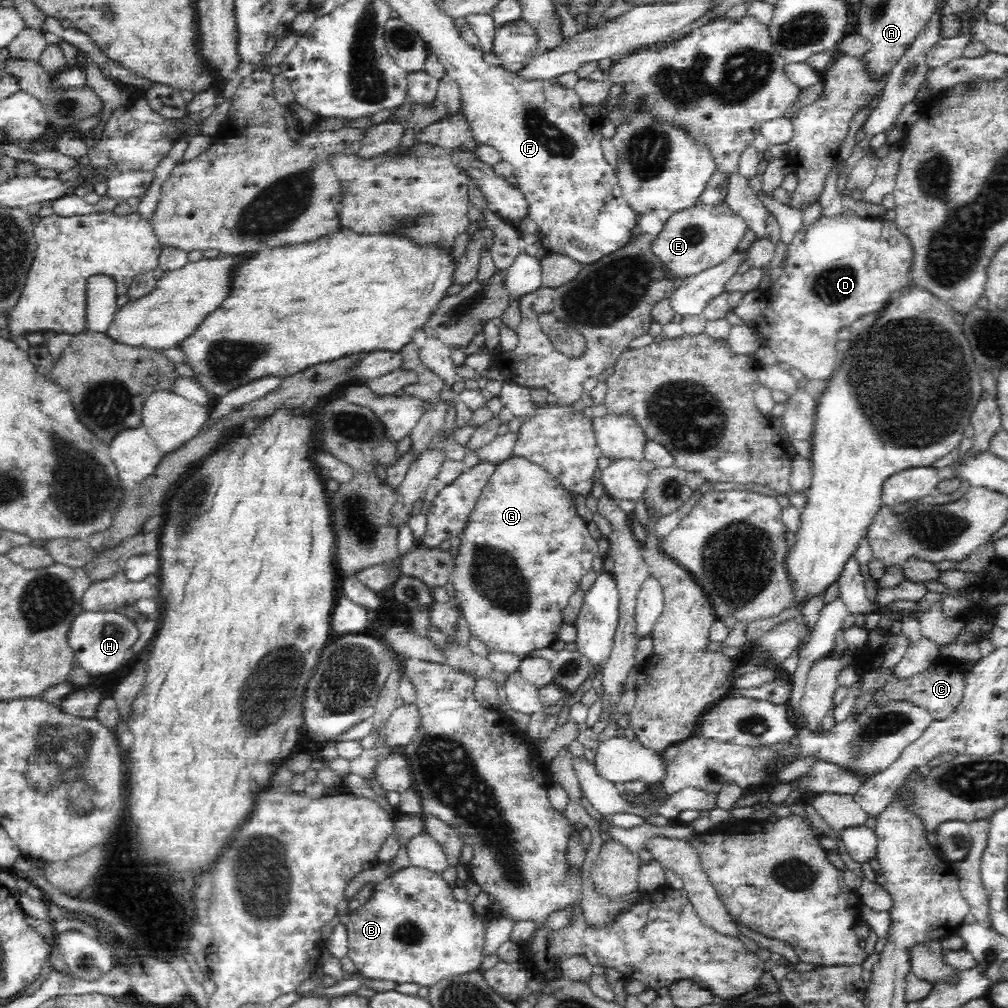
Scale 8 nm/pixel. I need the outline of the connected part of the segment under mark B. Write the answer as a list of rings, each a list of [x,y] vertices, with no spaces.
[[[412,865],[400,870],[392,870],[384,880],[375,884],[371,897],[366,901],[366,904],[351,912],[349,921],[345,925],[348,929],[349,950],[347,956],[354,962],[358,972],[372,980],[389,980],[396,983],[415,982],[420,984],[421,987],[429,987],[443,978],[448,978],[448,976],[464,974],[472,970],[478,971],[483,961],[482,956],[484,954],[482,954],[482,950],[486,946],[487,922],[476,915],[472,905],[467,901],[458,902],[454,898],[452,889],[442,878],[440,872],[430,872],[424,868],[416,868]]]

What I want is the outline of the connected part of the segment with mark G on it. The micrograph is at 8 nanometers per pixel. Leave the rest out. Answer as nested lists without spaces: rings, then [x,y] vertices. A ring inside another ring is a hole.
[[[512,455],[508,460],[496,466],[492,476],[481,490],[466,526],[458,536],[460,547],[458,548],[458,554],[454,556],[454,568],[450,582],[454,585],[454,592],[456,592],[456,598],[458,598],[458,602],[462,607],[465,622],[468,623],[470,636],[478,638],[492,653],[512,654],[522,659],[522,661],[534,654],[542,653],[546,648],[552,648],[556,644],[560,628],[564,624],[562,610],[566,608],[570,596],[579,588],[583,576],[589,570],[592,570],[592,561],[599,552],[599,544],[590,535],[588,523],[584,522],[575,511],[571,492],[563,488],[558,480],[552,477],[545,468],[534,464],[527,458]]]

